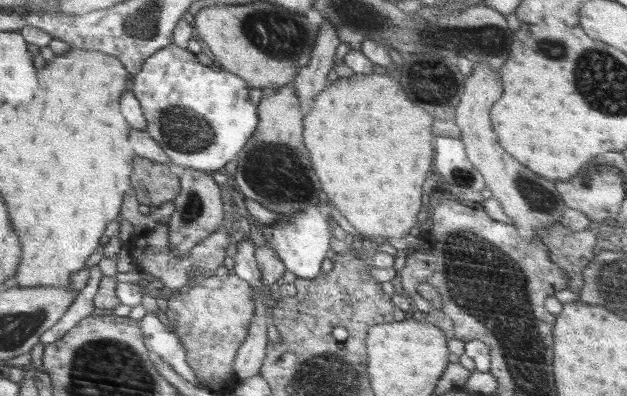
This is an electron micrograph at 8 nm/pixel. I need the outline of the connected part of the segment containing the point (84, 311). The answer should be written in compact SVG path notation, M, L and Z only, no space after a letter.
M98 264L90 267L89 272L90 277L87 281L88 285L80 290L80 294L75 298L70 307L66 309L66 312L59 322L54 323L51 329L42 333L39 341L40 345L48 345L58 341L58 339L62 338L70 329L76 327L82 319L91 316L95 309L93 300L96 293L98 293L100 279L103 275Z

